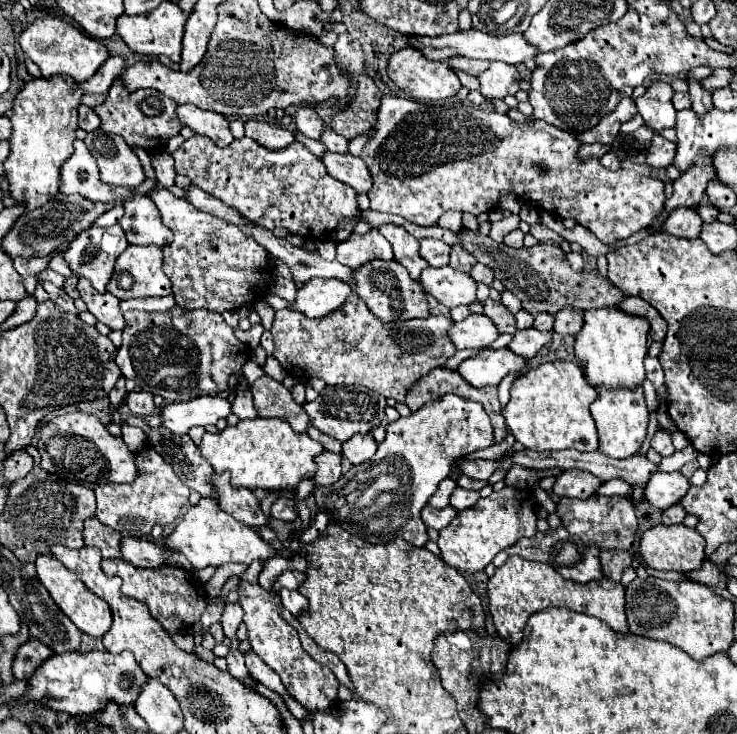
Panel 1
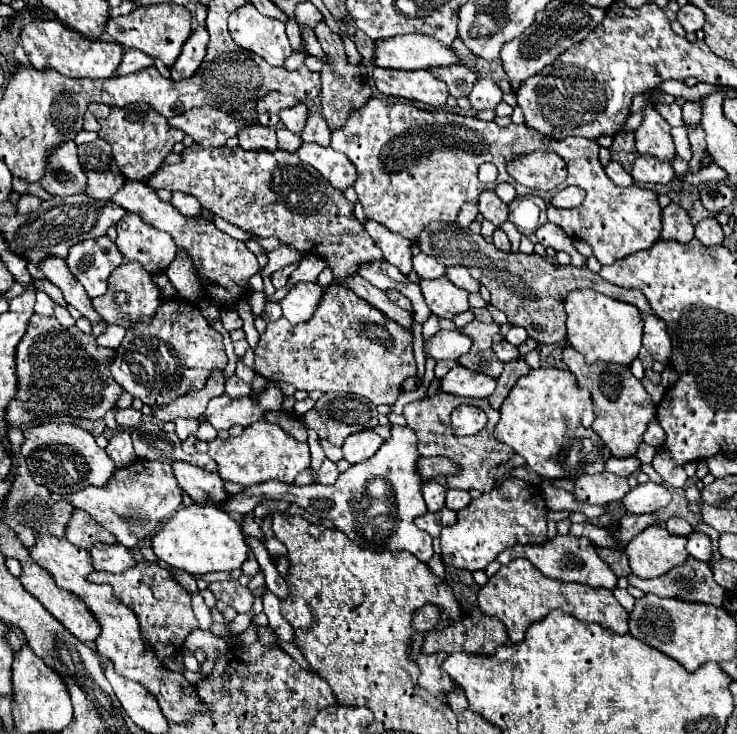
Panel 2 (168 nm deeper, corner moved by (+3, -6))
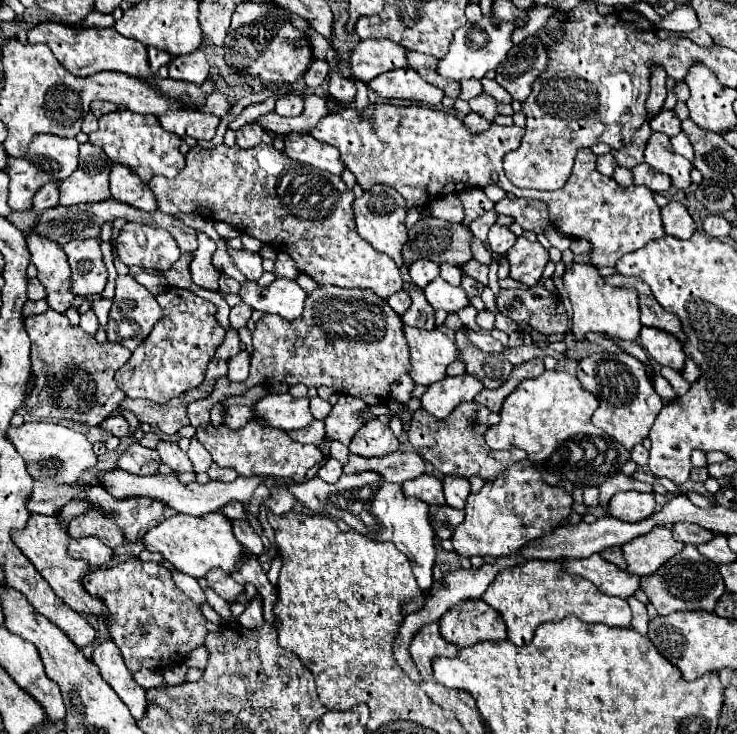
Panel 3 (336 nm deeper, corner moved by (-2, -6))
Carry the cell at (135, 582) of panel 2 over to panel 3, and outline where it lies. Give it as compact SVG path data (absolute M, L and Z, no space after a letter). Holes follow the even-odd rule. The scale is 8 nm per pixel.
M138 557L112 567L94 569L84 577L90 595L104 599L110 609L108 631L122 651L130 673L140 669L160 669L182 663L188 653L202 645L208 635L202 611L176 587L172 573L160 563L144 563Z

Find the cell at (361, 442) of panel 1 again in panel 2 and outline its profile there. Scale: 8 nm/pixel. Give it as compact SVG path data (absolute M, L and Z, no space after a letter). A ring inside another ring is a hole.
M367 429L367 431L359 431L359 433L353 433L345 443L343 443L343 455L345 459L355 465L355 463L361 463L365 459L369 459L371 455L377 453L377 449L383 445L383 437L377 435L373 429Z

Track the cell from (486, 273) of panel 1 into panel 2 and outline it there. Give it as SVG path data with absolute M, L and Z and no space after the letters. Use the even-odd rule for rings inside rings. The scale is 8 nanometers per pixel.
M447 267L445 269L445 277L453 285L457 285L457 287L469 291L469 293L477 293L479 291L479 283L469 275L469 271L465 267Z

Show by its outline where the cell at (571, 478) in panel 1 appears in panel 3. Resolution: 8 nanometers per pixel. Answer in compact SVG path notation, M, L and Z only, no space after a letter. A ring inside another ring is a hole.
M616 473L612 477L608 477L604 483L598 485L600 489L600 507L608 507L610 499L620 493L620 491L630 491L630 489L636 489L636 491L652 491L652 485L648 483L642 483L634 477L628 477L624 473Z

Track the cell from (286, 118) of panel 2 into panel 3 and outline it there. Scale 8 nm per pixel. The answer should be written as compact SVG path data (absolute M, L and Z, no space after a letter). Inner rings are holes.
M284 97L276 103L276 113L282 117L298 117L304 111L302 97Z

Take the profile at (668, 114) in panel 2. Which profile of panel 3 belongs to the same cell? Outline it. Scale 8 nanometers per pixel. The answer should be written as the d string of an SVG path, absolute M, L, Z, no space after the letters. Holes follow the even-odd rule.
M664 109L660 111L652 121L650 121L650 127L652 131L662 131L666 133L668 137L674 137L678 135L682 129L680 129L680 119L678 115L674 113L674 109Z

